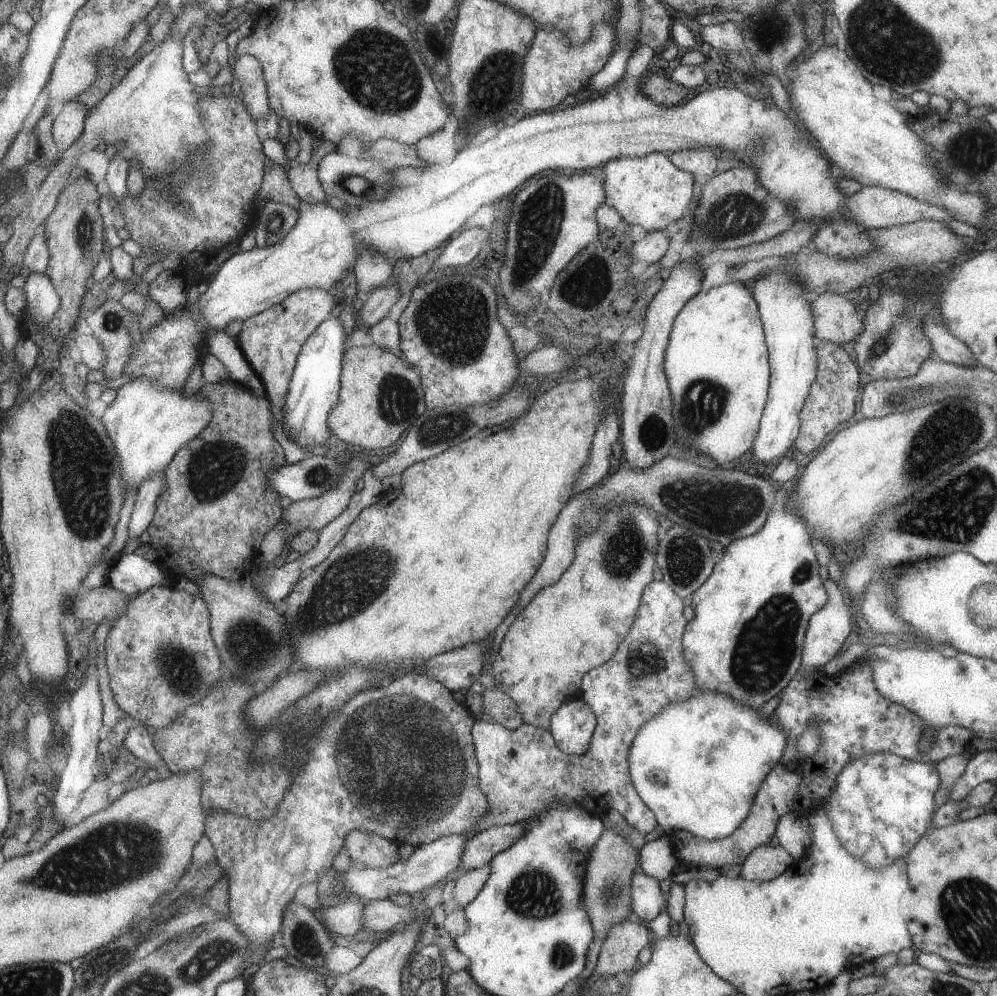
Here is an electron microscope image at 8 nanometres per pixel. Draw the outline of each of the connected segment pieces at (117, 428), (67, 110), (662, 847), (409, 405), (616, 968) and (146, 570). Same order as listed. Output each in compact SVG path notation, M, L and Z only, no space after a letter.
M135 378L120 387L115 402L106 406L101 422L119 452L125 490L137 490L155 472L164 470L174 454L197 433L201 433L210 420L209 402L201 398L198 391L185 394L183 388L157 388L145 378Z
M74 99L57 109L53 136L61 154L70 149L83 136L89 113L79 99Z
M664 833L662 835L655 840L647 841L638 850L639 868L659 882L672 874L676 861L670 836Z
M373 343L346 348L339 386L338 401L327 414L327 426L339 440L363 452L393 448L401 432L424 411L422 380L416 368L402 356L383 352Z
M628 919L611 926L601 943L591 976L609 978L619 972L631 974L637 964L639 950L650 944L651 939L649 929L639 924L637 919Z
M134 553L120 554L117 558L118 561L110 568L107 583L111 584L115 589L125 592L129 598L142 593L151 586L163 586L167 582L165 575L169 574L166 571L162 571L160 565L155 561L150 562Z

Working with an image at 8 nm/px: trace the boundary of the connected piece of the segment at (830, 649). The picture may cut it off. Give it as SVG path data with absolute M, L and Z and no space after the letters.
M828 577L825 581L825 587L827 602L821 606L818 612L811 614L803 635L803 648L801 648L801 660L799 661L800 668L803 670L809 670L809 668L820 670L821 666L829 662L839 652L839 648L843 646L845 638L851 632L851 618L847 614L847 606L843 604L843 596L841 596L837 584Z

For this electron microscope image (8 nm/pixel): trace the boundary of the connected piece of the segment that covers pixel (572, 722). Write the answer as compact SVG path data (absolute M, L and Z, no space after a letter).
M582 697L569 698L551 716L549 732L555 746L565 754L580 755L590 748L590 739L597 728L597 715Z

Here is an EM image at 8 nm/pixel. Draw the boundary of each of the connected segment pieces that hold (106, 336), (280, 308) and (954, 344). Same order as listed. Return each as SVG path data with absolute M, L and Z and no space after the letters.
M107 300L84 319L90 334L101 342L107 350L109 362L103 369L106 380L115 380L126 372L127 358L131 354L129 328L133 323L133 313L121 300Z
M306 288L289 294L283 302L242 321L237 336L238 347L262 382L265 397L270 399L273 406L283 408L287 384L290 382L291 372L295 368L295 360L298 358L303 342L306 342L321 322L329 317L331 308L333 308L331 291Z
M933 318L923 320L923 336L929 340L932 352L938 360L959 364L959 366L978 364L969 347L955 336L951 336L947 329Z

